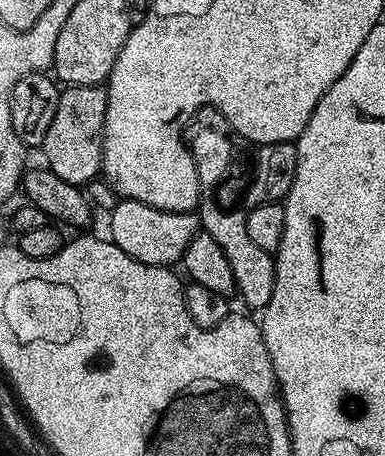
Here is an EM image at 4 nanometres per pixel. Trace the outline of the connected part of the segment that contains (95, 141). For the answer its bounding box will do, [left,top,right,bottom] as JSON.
[40,86,106,188]

